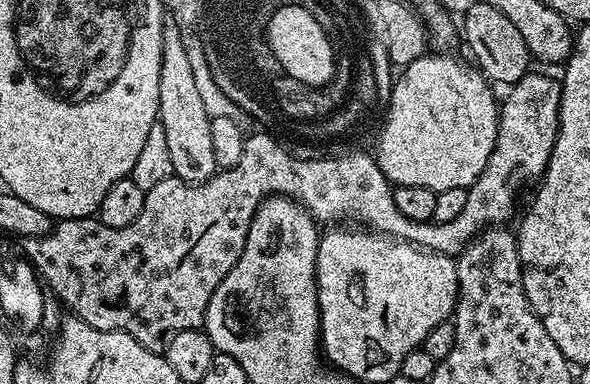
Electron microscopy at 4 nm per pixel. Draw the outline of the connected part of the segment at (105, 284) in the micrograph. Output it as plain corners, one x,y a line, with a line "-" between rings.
529,73
507,88
508,96
498,107
500,124
490,161
486,161
485,171
467,188
466,205
452,221
423,223
402,217
398,205
394,205
393,184
389,183
380,164
369,152
367,155
364,151
348,151
333,159
324,157
318,163
314,157
303,159
300,155
291,155
272,135
249,134
236,167
217,170
202,183
187,183
173,177
154,185
154,189
145,194
142,213
138,213
134,225
110,229
96,217
61,219
48,235
23,240
22,255
32,264
43,286
56,295
71,314
86,321
86,325
94,325
94,329
103,331
125,331
148,351
163,352
178,333
203,328
211,295
242,256
255,211
264,199
272,195
295,199
317,224
340,225
351,221
381,235
414,243
423,250
453,257
466,250
468,242
487,227
507,224
516,207
516,183
524,187
531,179
539,180
548,168
550,153
556,144
556,136
560,134
560,84
559,78

